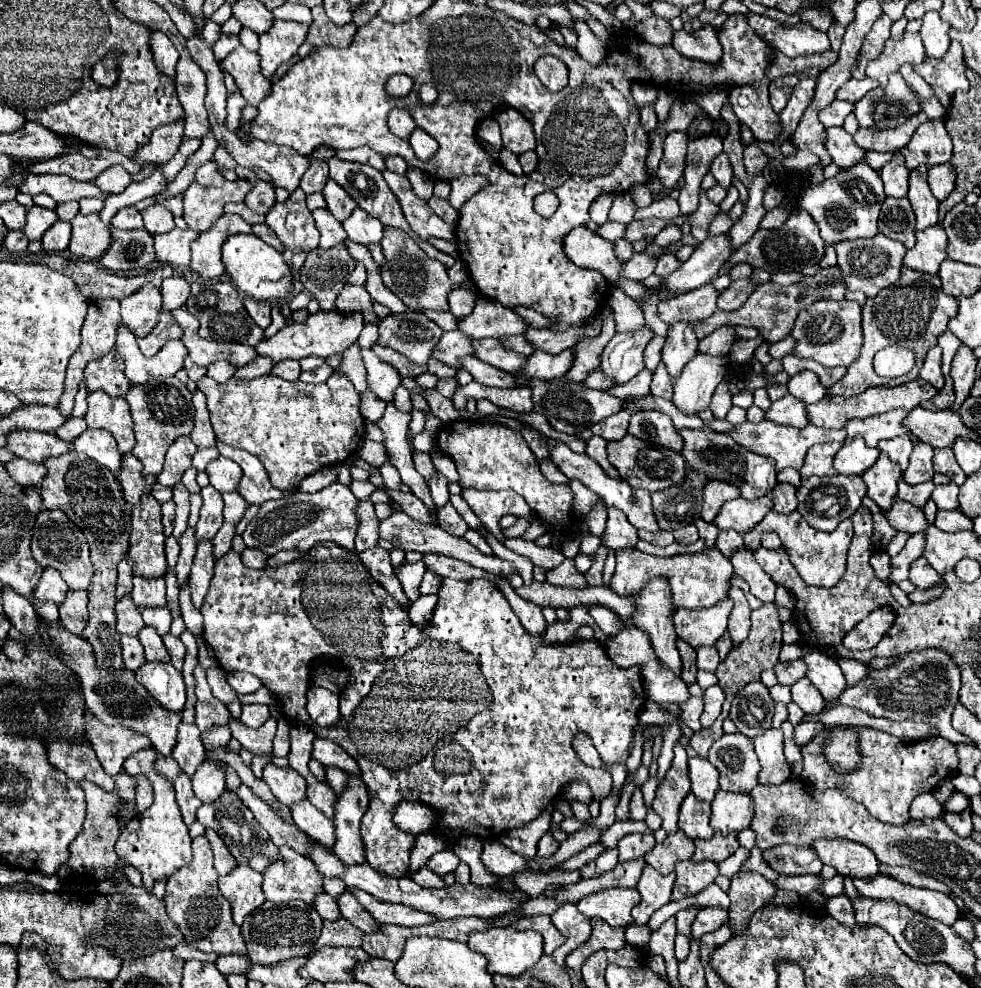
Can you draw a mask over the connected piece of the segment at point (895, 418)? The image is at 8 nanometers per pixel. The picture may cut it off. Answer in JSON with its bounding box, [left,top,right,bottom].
[843,409,907,447]

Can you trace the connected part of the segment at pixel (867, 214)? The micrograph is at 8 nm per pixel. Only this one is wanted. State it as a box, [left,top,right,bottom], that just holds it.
[797,165,885,243]

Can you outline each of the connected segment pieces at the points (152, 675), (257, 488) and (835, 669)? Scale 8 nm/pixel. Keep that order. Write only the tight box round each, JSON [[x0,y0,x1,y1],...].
[[137,663,185,711],[217,441,291,505],[801,651,845,701]]

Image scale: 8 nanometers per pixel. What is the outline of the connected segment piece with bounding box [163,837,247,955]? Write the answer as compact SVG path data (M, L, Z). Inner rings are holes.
M205 837L193 839L193 861L167 879L167 891L163 901L169 917L177 923L179 931L187 937L189 945L193 945L195 949L217 955L247 953L241 931L231 919L231 905L217 889L217 871L213 867L213 853Z

